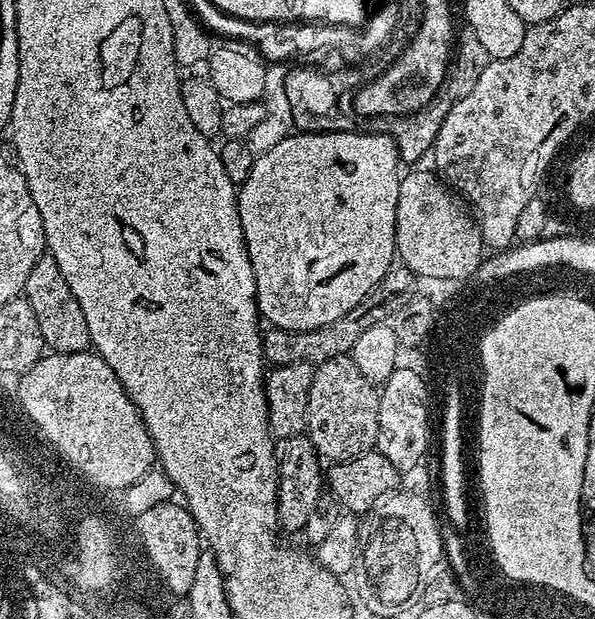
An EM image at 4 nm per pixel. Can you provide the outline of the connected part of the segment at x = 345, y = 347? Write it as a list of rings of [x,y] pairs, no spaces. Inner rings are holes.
[[[394,266],[379,281],[376,288],[366,296],[364,304],[355,306],[346,316],[335,322],[327,322],[327,326],[319,326],[315,330],[303,330],[302,332],[270,327],[261,337],[261,345],[266,361],[273,366],[294,364],[295,362],[307,362],[318,366],[327,362],[328,359],[350,355],[361,331],[378,323],[379,316],[376,316],[369,308],[381,308],[384,304],[394,303],[393,305],[396,305],[402,299],[400,296],[412,286],[413,282],[415,282],[415,276],[408,268]]]

